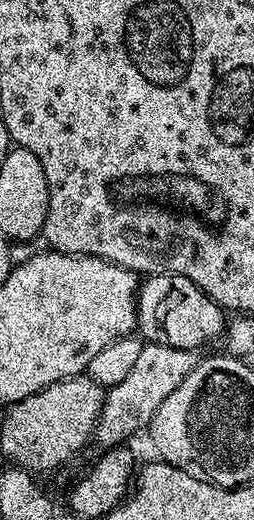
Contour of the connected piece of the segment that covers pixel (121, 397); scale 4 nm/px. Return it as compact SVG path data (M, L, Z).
M144 343L141 355L137 357L133 370L129 370L125 382L117 382L117 386L106 389L94 443L103 444L104 449L114 448L122 445L130 432L139 432L142 428L144 431L157 414L161 402L165 402L165 398L169 398L169 394L181 386L196 363L197 356L192 350L181 350L168 344Z

